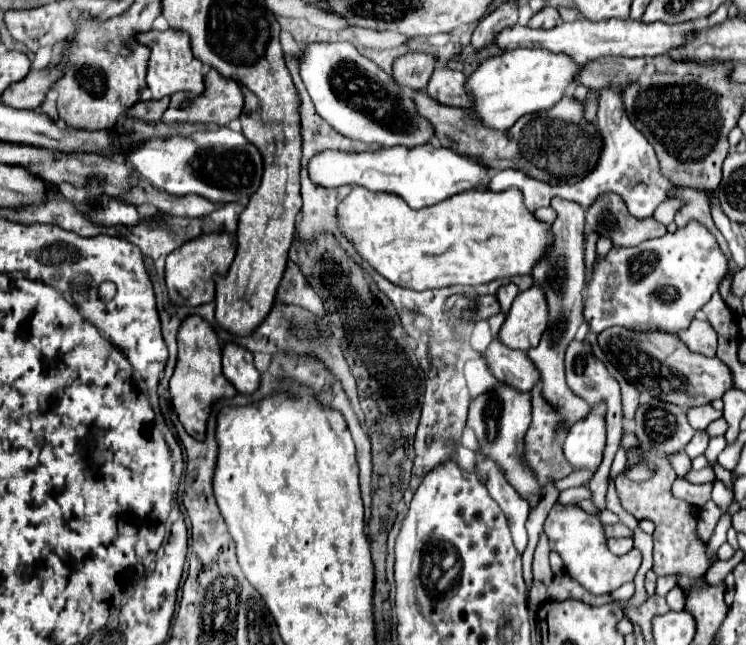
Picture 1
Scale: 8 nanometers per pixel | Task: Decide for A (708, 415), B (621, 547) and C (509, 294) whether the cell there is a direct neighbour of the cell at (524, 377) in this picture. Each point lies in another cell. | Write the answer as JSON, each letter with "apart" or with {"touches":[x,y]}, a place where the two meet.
{"A":"apart","B":"apart","C":"apart"}

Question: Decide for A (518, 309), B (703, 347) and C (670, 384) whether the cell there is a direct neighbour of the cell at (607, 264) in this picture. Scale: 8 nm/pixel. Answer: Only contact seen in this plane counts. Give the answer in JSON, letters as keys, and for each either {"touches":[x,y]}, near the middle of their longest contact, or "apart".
{"A":"apart","B":{"touches":[686,327]},"C":{"touches":[637,331]}}

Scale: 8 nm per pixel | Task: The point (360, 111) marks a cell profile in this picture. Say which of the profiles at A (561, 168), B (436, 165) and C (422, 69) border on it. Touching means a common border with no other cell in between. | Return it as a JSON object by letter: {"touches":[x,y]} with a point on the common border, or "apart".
{"A":{"touches":[422,116]},"B":{"touches":[407,146]},"C":{"touches":[399,84]}}

